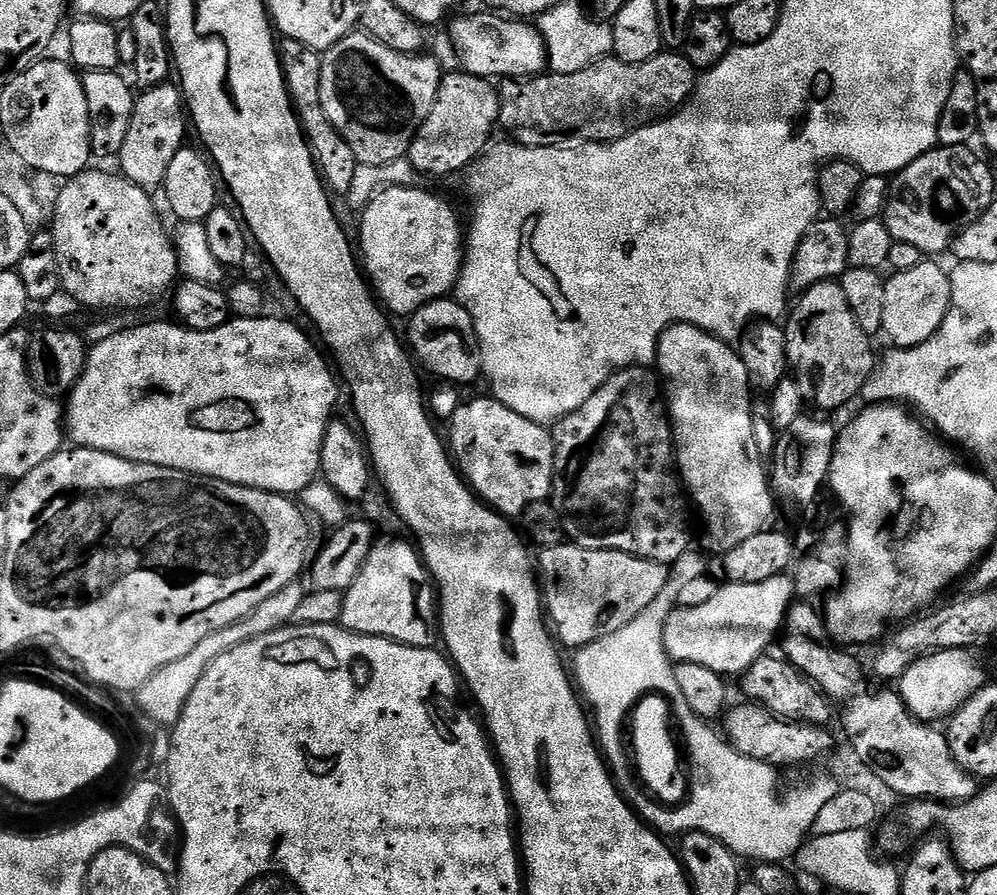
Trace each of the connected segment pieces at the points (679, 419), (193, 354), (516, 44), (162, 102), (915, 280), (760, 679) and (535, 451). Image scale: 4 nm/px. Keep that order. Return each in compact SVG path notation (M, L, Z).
M671 324L660 336L655 367L660 368L658 376L662 381L666 411L672 425L678 475L691 491L692 488L696 491L696 500L704 515L703 551L708 554L723 554L734 550L738 542L746 542L746 538L754 538L754 534L769 527L768 519L772 516L772 504L774 505L770 476L754 442L754 396L750 391L746 366L739 351L729 341L719 340L717 336L711 336L706 330L693 324Z
M265 314L263 316L255 316L249 320L241 320L239 318L229 319L227 324L218 326L218 330L206 330L205 332L195 332L192 328L185 328L183 324L179 322L171 322L172 324L153 324L153 322L147 322L136 329L130 329L127 332L120 332L114 334L110 338L106 338L105 341L98 341L91 345L90 351L87 353L87 360L84 363L84 370L80 375L80 379L72 388L70 395L67 397L66 403L66 436L73 445L82 448L93 448L99 452L109 452L114 454L118 458L126 458L130 462L138 462L139 464L153 464L154 466L162 466L163 468L173 468L179 472L192 472L196 476L209 476L215 480L221 480L222 482L230 482L231 484L241 484L247 488L257 488L263 492L278 492L281 494L300 494L303 493L305 488L310 487L311 484L321 475L320 459L322 458L322 438L326 434L326 426L328 421L333 419L334 412L332 407L336 404L336 380L333 369L330 367L329 361L326 359L325 353L321 351L319 347L315 348L314 345L308 341L308 336L299 327L299 323L287 320L285 318L278 318L275 320L271 314Z
M492 10L483 11L472 12L469 16L457 15L447 25L447 34L458 50L459 67L472 76L485 78L491 77L493 75L491 72L508 72L511 68L534 67L536 55L539 52L541 55L542 52L539 29L520 18L509 18Z
M156 84L152 88L143 89L137 95L130 130L126 133L126 142L122 142L122 150L118 157L119 171L123 176L149 194L155 193L155 188L156 191L163 189L166 170L170 170L174 154L178 154L178 150L186 144L186 101L181 89L173 84Z
M925 262L918 266L913 266L911 270L902 270L901 272L892 272L885 279L886 286L886 307L882 314L884 323L883 331L888 332L888 336L893 340L896 348L913 348L930 338L942 326L942 322L948 313L948 307L952 305L952 277L947 271L943 272L936 264Z
M772 655L759 656L739 677L740 688L748 695L745 697L751 703L759 704L761 708L767 708L768 711L783 717L784 720L827 725L829 723L827 720L832 716L833 701L826 697L820 688L800 672L795 665L779 655L777 655L778 657Z
M494 398L487 399L461 403L459 410L452 415L450 452L463 479L479 499L505 518L519 517L532 503L547 501L551 497L556 441L545 425L535 424L530 418L522 418L522 414L514 414L514 410Z

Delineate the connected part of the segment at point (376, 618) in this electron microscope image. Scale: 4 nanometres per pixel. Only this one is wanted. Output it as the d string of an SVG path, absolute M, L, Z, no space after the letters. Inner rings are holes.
M381 539L370 550L360 573L344 593L344 605L340 624L363 636L381 636L409 644L411 648L432 648L438 640L438 600L434 595L434 584L422 559L421 553L404 540Z

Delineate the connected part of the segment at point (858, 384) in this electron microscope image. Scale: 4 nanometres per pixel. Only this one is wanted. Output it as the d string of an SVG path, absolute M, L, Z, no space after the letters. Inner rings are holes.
M823 280L799 293L797 302L783 325L786 334L786 354L790 376L798 382L805 405L821 408L821 413L832 414L835 408L851 402L864 391L864 384L872 375L877 353L872 353L873 341L858 326L846 294L836 280Z

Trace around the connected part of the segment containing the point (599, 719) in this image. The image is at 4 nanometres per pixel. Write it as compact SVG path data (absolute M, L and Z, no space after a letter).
M700 550L682 554L682 558L670 565L668 581L662 594L658 594L658 598L654 598L654 602L650 602L650 606L646 606L638 618L626 622L626 626L614 630L614 634L606 634L575 653L574 680L594 717L598 744L605 757L616 756L618 746L622 746L622 709L631 699L645 689L669 693L678 690L676 669L664 645L664 631L670 614L678 607L678 590L682 590L682 586L694 578L709 575L707 559L709 557Z

